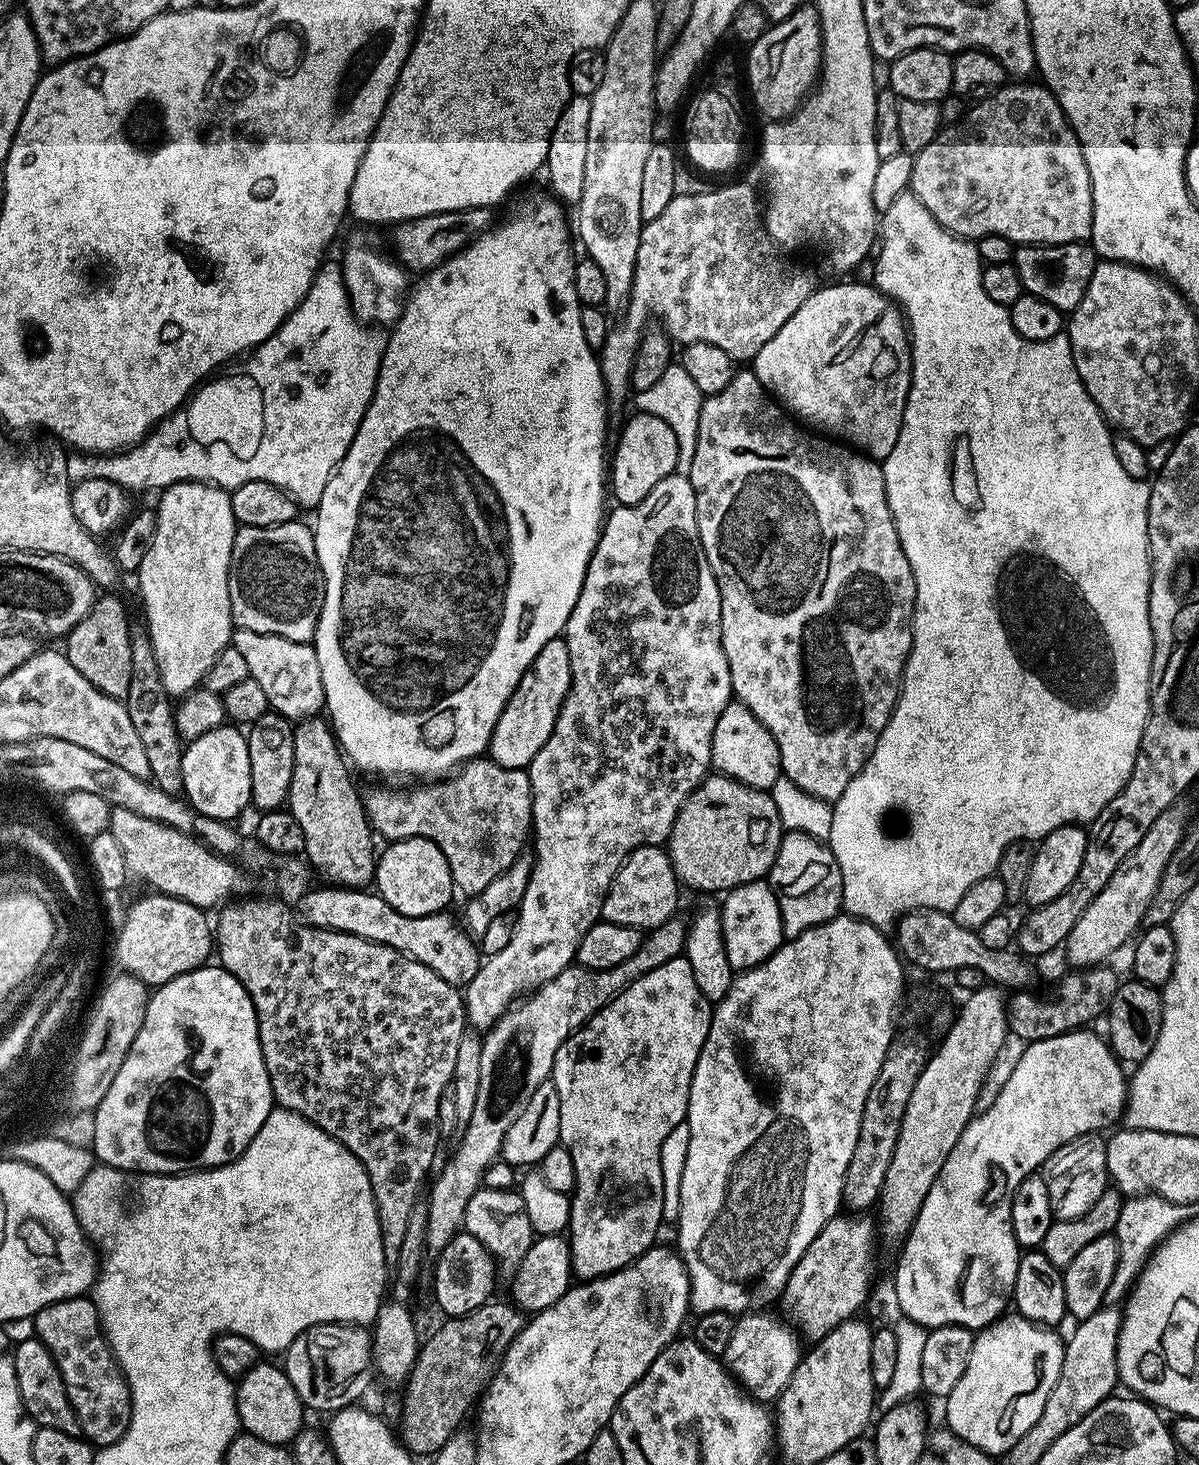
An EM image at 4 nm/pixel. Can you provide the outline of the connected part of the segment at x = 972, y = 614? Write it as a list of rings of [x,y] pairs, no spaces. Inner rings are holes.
[[[911,190],[898,194],[898,199],[890,205],[890,210],[886,210],[879,217],[878,251],[875,253],[874,261],[876,264],[875,287],[879,288],[889,300],[895,302],[900,311],[904,313],[912,345],[912,385],[908,391],[904,421],[900,427],[898,442],[894,442],[894,450],[890,450],[890,454],[882,462],[882,467],[884,469],[886,498],[892,511],[894,526],[898,530],[898,538],[902,542],[906,562],[910,562],[910,570],[914,570],[916,609],[912,615],[912,649],[904,667],[904,679],[900,681],[900,696],[896,700],[892,717],[890,722],[886,722],[886,730],[882,730],[870,758],[862,766],[860,773],[852,779],[850,786],[846,786],[846,790],[842,790],[840,797],[831,805],[833,822],[826,843],[832,849],[834,858],[838,862],[838,870],[842,874],[843,911],[849,916],[856,916],[860,920],[865,920],[867,924],[872,924],[875,928],[888,930],[907,912],[927,910],[950,914],[954,910],[954,906],[958,906],[962,894],[966,894],[966,890],[970,890],[970,886],[974,886],[974,882],[979,882],[980,879],[995,873],[998,862],[1002,858],[1002,850],[1006,850],[1006,846],[1010,846],[1010,842],[1015,840],[1039,842],[1054,830],[1061,828],[1063,824],[1091,825],[1092,821],[1096,819],[1096,815],[1126,786],[1126,782],[1134,770],[1134,762],[1138,758],[1142,734],[1148,721],[1148,692],[1152,689],[1150,686],[1152,631],[1150,630],[1150,610],[1148,609],[1151,574],[1147,542],[1147,503],[1150,499],[1150,484],[1147,479],[1135,480],[1130,478],[1130,474],[1126,474],[1122,462],[1118,462],[1118,454],[1114,454],[1114,446],[1112,445],[1113,433],[1110,431],[1110,425],[1098,410],[1096,403],[1090,398],[1082,378],[1078,378],[1078,370],[1074,366],[1074,354],[1067,335],[1061,334],[1050,338],[1046,342],[1030,342],[1026,338],[1022,338],[1022,334],[1018,334],[1018,330],[1014,330],[1014,322],[1010,322],[1009,305],[992,301],[986,294],[985,288],[982,287],[984,264],[975,243],[964,239],[963,236],[955,236],[952,232],[945,230],[934,218],[934,214],[930,214],[930,210],[926,210],[926,206],[922,206],[922,202],[918,202],[918,198]]]

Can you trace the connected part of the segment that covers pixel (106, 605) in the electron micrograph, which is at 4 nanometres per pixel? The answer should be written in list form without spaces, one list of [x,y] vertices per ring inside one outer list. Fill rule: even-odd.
[[[104,594],[97,599],[88,616],[66,637],[66,655],[70,666],[86,678],[102,694],[123,701],[129,689],[131,672],[130,617],[116,594]]]

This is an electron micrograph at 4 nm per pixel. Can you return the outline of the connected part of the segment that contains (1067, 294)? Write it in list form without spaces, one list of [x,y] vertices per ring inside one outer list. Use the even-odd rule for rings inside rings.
[[[1087,243],[1078,244],[1022,244],[1015,249],[1014,263],[1018,270],[1018,278],[1022,278],[1025,293],[1037,296],[1059,312],[1071,314],[1082,302],[1082,294],[1086,294],[1086,286],[1094,274],[1098,257]]]

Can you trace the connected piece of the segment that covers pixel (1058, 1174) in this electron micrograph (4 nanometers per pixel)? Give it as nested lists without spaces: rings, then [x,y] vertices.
[[[1100,1134],[1079,1136],[1074,1142],[1066,1142],[1050,1154],[1044,1163],[1042,1175],[1046,1190],[1050,1190],[1050,1210],[1056,1220],[1073,1220],[1082,1218],[1094,1202],[1110,1188],[1108,1175],[1108,1146],[1105,1137]]]

